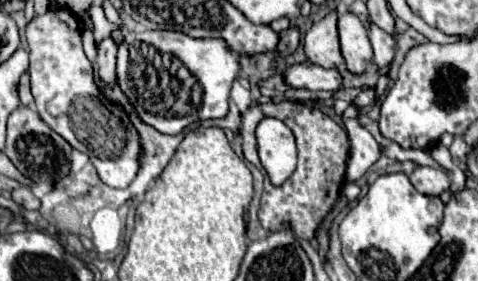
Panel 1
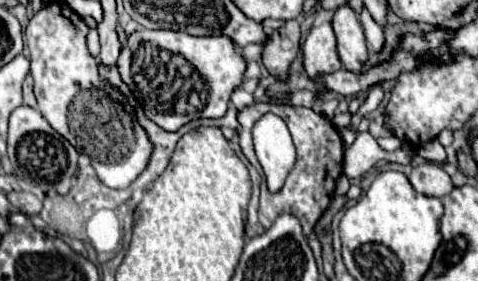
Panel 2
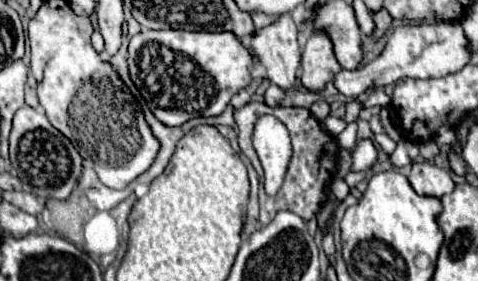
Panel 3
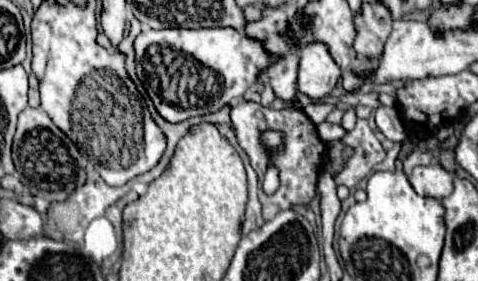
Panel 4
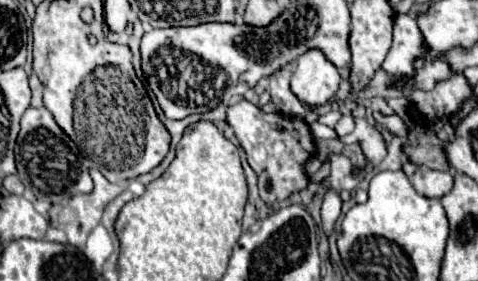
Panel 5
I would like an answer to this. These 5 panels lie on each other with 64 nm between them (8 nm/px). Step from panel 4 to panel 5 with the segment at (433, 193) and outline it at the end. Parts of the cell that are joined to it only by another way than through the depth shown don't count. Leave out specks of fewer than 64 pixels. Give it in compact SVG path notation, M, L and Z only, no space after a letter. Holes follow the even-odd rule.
M418 168L414 176L410 178L412 186L418 194L426 198L442 198L452 190L454 176L450 170L430 170L430 168Z

